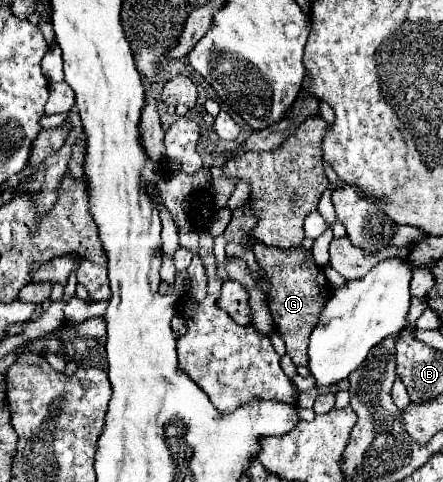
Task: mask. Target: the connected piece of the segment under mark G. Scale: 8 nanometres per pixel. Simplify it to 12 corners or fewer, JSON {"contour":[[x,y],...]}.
{"contour":[[311,251],[253,253],[271,279],[269,307],[295,365],[331,285]]}

